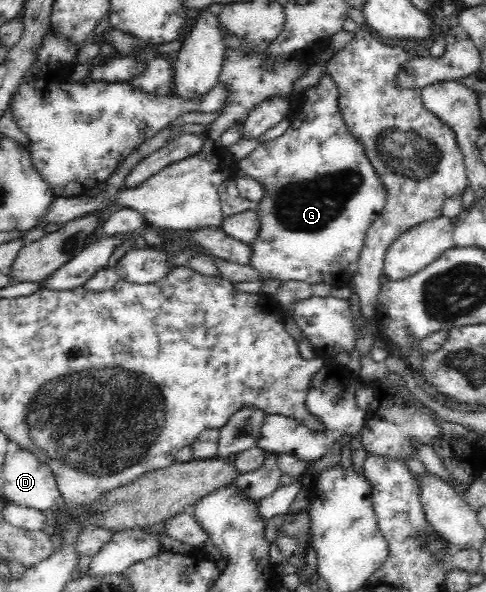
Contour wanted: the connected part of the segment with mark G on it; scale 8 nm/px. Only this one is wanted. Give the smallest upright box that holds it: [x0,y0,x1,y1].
[238,71,386,288]

